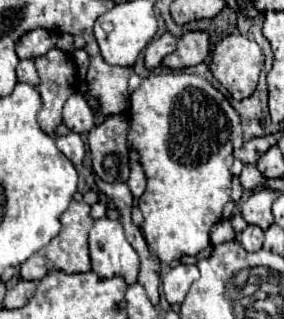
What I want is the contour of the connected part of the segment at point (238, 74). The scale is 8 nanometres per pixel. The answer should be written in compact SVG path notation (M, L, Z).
M233 32L225 36L211 54L211 72L235 100L245 100L257 88L263 70L263 52L253 42Z

